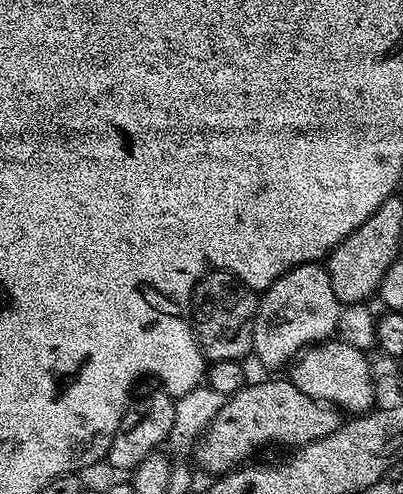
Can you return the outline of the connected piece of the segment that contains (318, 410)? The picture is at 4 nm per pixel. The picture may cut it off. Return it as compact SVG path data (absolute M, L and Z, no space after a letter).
M289 378L283 380L259 380L248 383L237 394L226 397L221 410L213 418L213 422L205 429L199 437L194 449L193 460L200 464L211 474L226 474L250 461L258 448L267 448L270 444L295 444L291 446L302 446L311 444L314 440L325 438L333 434L341 423L341 413L338 408L332 408L330 404L320 404L318 400L309 398L309 394L301 394L297 386Z

